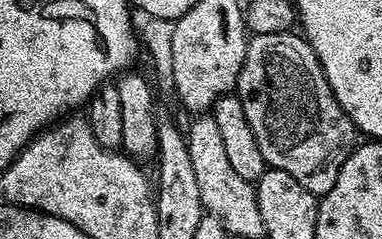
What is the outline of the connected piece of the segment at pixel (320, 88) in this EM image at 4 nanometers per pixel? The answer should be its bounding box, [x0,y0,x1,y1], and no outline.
[236,30,356,193]

